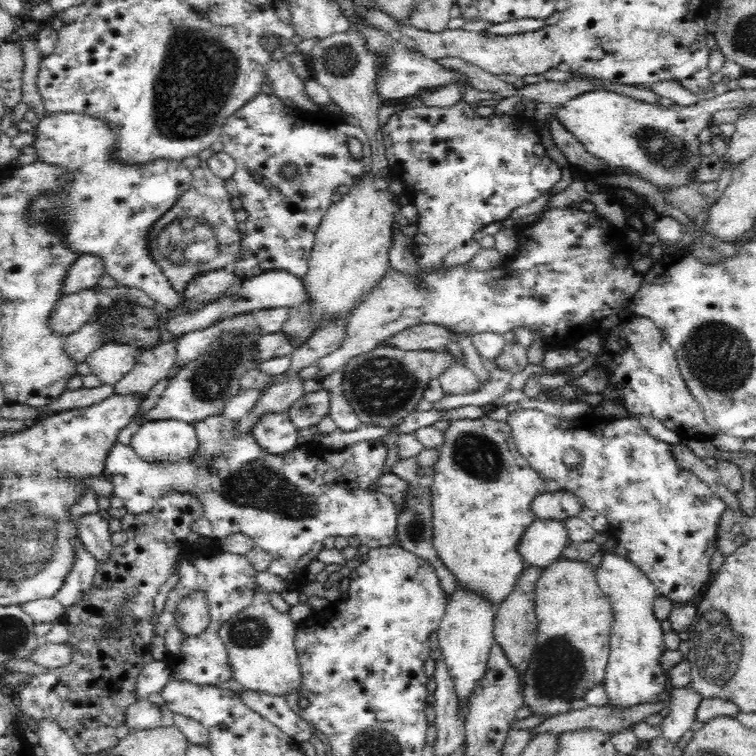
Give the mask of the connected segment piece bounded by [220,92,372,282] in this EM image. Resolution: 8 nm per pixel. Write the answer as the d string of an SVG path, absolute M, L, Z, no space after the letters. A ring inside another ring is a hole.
M261 92L261 94L254 96L250 102L244 104L242 108L236 111L232 116L229 116L229 119L226 120L226 124L222 127L220 140L223 143L223 151L234 158L236 169L232 179L236 182L239 198L242 200L244 210L246 210L246 214L244 215L246 229L244 233L242 233L242 254L240 254L240 258L230 267L234 270L236 282L258 276L269 270L285 270L294 276L302 278L302 276L308 272L308 262L315 243L316 229L322 222L328 207L333 203L332 194L338 186L342 186L342 184L344 184L344 186L356 184L360 181L360 178L364 176L364 172L370 172L371 170L370 164L372 163L372 156L369 138L358 126L326 126L326 128L324 128L324 126L308 126L308 124L302 124L300 120L296 122L296 110L288 110L288 107L284 106L282 100L275 95L268 96ZM350 138L357 138L362 144L362 158L360 158L360 160L355 160L352 154L350 154L350 148L348 147L348 140L350 140ZM286 164L296 164L298 173L295 178L286 179L280 175L282 166L286 166Z

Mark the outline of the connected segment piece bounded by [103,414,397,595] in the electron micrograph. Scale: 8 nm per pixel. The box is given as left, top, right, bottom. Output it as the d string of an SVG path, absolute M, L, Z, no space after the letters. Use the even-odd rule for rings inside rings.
M224 415L207 416L204 420L199 420L193 423L196 436L199 440L198 448L196 452L189 459L181 460L180 462L157 462L151 463L142 460L137 455L137 452L130 445L122 445L118 441L108 452L106 456L106 462L104 462L104 472L108 477L108 480L113 484L114 496L117 496L124 501L125 508L128 512L133 514L140 514L150 512L151 508L157 502L158 498L164 496L166 492L187 492L188 494L195 494L200 503L204 506L204 514L202 518L198 518L198 522L192 524L192 533L196 533L202 537L208 537L211 540L218 540L230 536L230 534L246 534L252 538L256 547L261 547L266 553L272 556L272 562L270 567L265 572L258 572L256 574L256 588L264 591L266 595L269 592L278 592L279 594L284 591L298 591L306 585L306 574L309 564L318 556L318 552L324 549L324 540L330 536L345 538L356 536L360 539L362 545L368 546L369 549L388 547L393 544L395 537L397 536L397 509L394 502L388 497L388 495L380 491L380 487L376 487L373 491L368 489L372 484L378 483L380 477L384 474L384 464L386 464L386 456L388 456L388 448L384 445L382 438L376 440L361 440L356 444L345 446L340 450L329 450L318 444L300 444L300 446L293 448L286 454L272 455L262 451L262 446L258 445L258 441L254 438L252 433L238 433L238 421L228 419Z

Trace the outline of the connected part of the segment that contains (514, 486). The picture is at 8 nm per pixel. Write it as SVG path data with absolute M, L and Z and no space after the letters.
M484 416L478 419L450 420L444 431L444 444L438 446L431 492L433 498L433 548L448 567L457 587L477 592L498 607L514 589L526 565L517 547L524 532L537 519L531 510L536 496L547 491L546 481L526 462L516 448L511 426Z

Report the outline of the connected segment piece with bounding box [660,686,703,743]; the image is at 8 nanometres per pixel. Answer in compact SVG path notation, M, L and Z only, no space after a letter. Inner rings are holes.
M691 686L674 688L670 696L670 713L663 718L660 726L662 736L677 743L694 724L696 709L703 698Z

